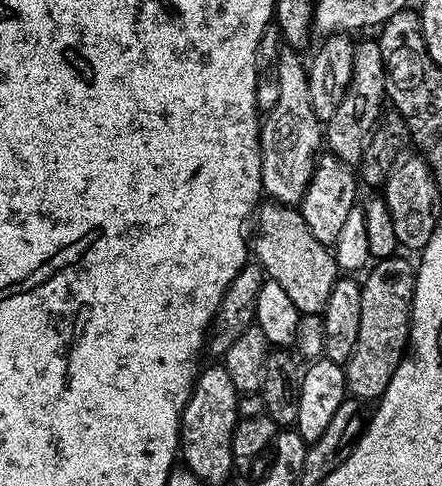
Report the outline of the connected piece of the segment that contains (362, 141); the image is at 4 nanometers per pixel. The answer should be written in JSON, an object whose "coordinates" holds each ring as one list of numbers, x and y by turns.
{"coordinates":[[378,40,359,41,355,46,351,85,343,101,333,111,333,119,325,122,325,145,329,153,345,164,358,166,371,144,372,134,385,113,387,76]]}

